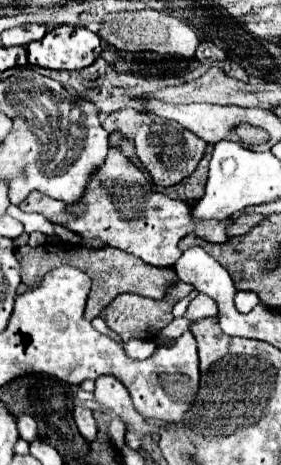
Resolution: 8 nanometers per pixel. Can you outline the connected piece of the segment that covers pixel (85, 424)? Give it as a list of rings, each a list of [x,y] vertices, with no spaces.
[[[75,408],[73,418],[75,418],[75,422],[77,422],[77,428],[79,428],[81,436],[83,436],[85,440],[89,440],[89,442],[95,440],[95,436],[97,436],[97,424],[95,424],[95,420],[93,420],[91,410],[87,410],[87,408]]]

